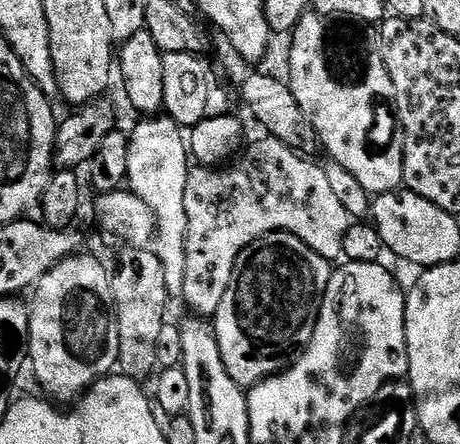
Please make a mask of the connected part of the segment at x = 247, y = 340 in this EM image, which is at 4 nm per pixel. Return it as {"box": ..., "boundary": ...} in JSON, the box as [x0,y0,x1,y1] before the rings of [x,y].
{"box":[212,233,331,387],"boundary":[[[269,233],[256,239],[236,259],[232,267],[232,279],[224,299],[212,319],[214,338],[220,347],[220,359],[240,386],[253,387],[264,379],[283,373],[294,364],[305,344],[314,333],[318,322],[318,307],[322,303],[322,293],[328,287],[331,262],[322,258],[312,247],[308,247],[291,233]]]}

